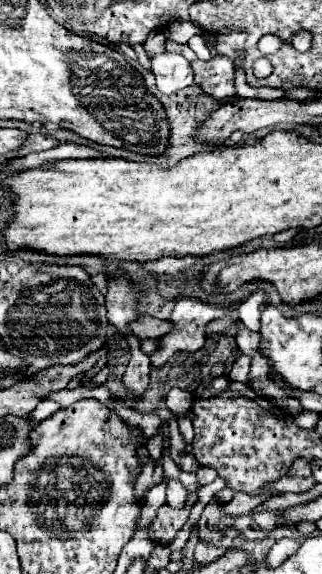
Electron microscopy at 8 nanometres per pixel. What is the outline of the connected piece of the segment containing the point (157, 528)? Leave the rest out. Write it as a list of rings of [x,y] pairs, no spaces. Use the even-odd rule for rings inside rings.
[[[186,502],[184,508],[172,508],[168,504],[158,508],[154,522],[148,526],[148,536],[154,544],[172,544],[178,530],[186,524],[194,502]]]

